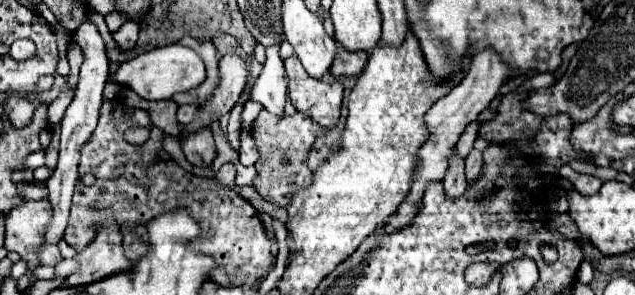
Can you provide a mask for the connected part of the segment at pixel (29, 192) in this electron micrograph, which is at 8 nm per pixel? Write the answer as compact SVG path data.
M18 183L17 188L25 200L38 200L48 197L48 190L46 186L40 187L38 185L29 185L25 183Z

